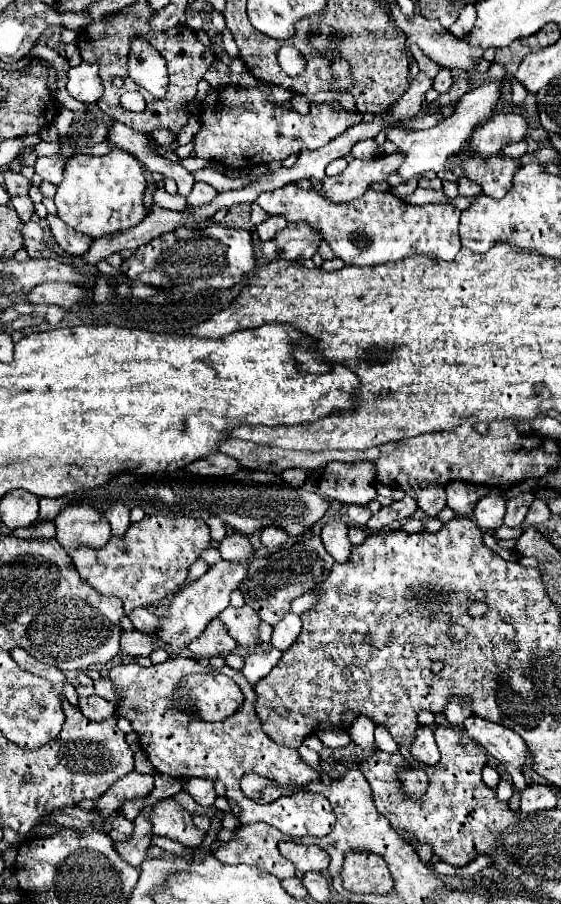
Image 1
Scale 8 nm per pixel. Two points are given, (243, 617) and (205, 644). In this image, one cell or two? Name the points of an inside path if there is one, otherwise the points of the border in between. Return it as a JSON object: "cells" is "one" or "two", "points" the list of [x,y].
{"cells":"two","points":[[219,617],[219,620],[223,621],[223,624],[227,627],[229,634],[238,642],[238,644]]}

